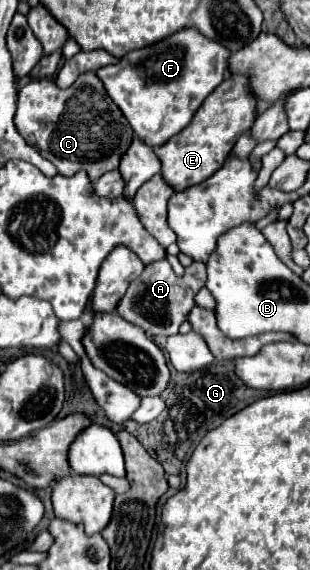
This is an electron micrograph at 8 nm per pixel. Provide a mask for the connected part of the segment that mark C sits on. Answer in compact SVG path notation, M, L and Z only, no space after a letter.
M92 71L80 75L68 89L60 89L52 79L36 79L24 85L18 93L16 129L60 175L72 177L76 171L84 169L90 181L116 169L134 137L128 119L108 97L102 81Z

